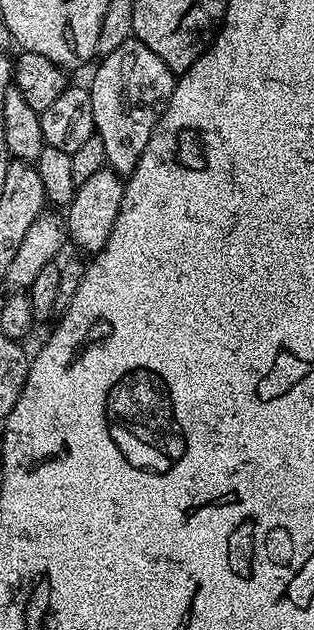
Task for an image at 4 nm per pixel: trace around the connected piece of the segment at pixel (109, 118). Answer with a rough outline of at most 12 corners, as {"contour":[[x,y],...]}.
{"contour":[[133,38],[88,81],[108,167],[136,170],[176,74]]}

